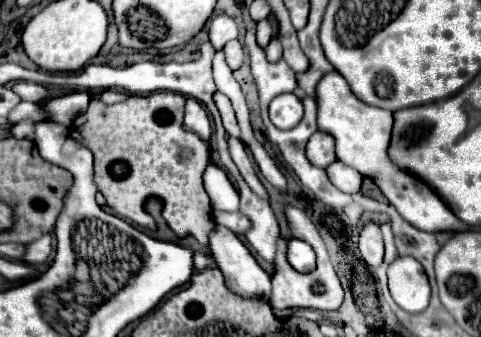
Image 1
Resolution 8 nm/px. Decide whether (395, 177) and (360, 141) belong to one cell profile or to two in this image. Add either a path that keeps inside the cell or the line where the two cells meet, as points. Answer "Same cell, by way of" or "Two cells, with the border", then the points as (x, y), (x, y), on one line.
Same cell, by way of (373, 161)

